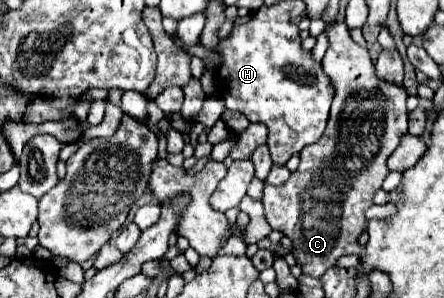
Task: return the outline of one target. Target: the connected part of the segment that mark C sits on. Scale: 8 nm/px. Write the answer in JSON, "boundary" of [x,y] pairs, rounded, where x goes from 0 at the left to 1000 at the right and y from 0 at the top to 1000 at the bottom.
{"boundary":[[[734,81],[739,168],[725,195],[725,228],[752,282],[752,336],[743,362],[743,403],[730,456],[689,497],[680,497],[680,537],[671,570],[653,584],[653,604],[635,624],[613,624],[595,611],[590,685],[599,738],[613,772],[631,772],[658,805],[658,852],[685,919],[721,933],[739,899],[757,893],[761,866],[775,852],[806,852],[806,799],[824,765],[824,705],[842,685],[838,664],[856,638],[860,604],[874,591],[869,537],[901,483],[905,456],[919,450],[919,369],[914,369],[914,302],[905,289],[860,275],[847,262],[842,215],[824,161],[806,154],[784,107],[779,81]]]}

